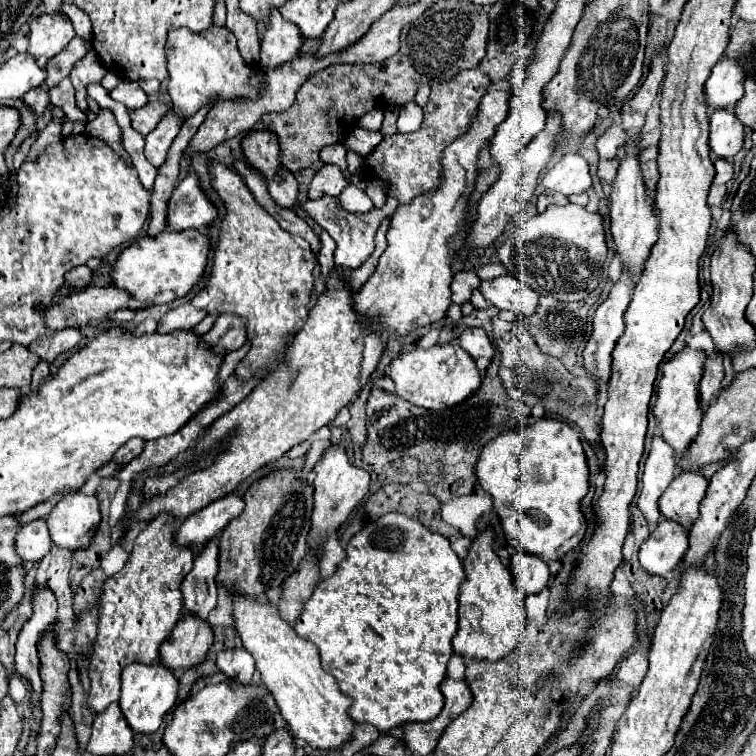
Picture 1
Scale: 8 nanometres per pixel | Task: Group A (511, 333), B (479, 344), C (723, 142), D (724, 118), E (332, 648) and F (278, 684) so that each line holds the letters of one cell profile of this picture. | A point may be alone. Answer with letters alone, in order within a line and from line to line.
A
B
C D
E
F

